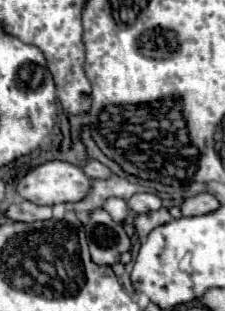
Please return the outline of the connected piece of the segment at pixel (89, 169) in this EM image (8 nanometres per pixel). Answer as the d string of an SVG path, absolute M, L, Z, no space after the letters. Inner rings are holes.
M88 160L84 166L82 166L82 170L84 170L84 174L88 174L88 178L108 178L108 176L112 176L112 172L106 168L106 166L102 166L98 160Z

